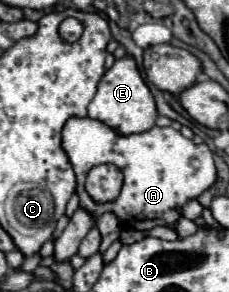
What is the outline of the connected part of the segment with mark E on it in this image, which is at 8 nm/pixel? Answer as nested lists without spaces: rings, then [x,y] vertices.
[[[125,55],[117,59],[111,69],[105,71],[105,75],[97,85],[97,93],[89,103],[89,117],[103,121],[109,127],[115,127],[115,131],[123,131],[123,135],[149,131],[155,125],[155,119],[157,119],[155,101],[137,69],[135,57]]]

